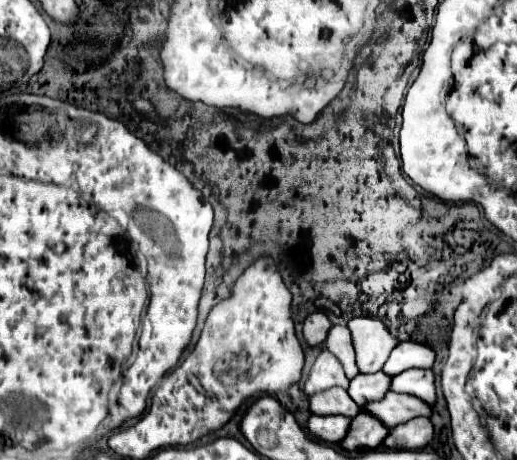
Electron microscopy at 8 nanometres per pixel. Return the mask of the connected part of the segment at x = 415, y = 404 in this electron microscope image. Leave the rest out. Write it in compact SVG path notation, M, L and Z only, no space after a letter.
M387 392L387 396L383 400L365 404L365 406L361 406L361 410L371 412L383 424L397 426L397 424L403 424L403 422L417 418L417 416L431 416L433 406L423 402L421 398L411 396L411 394Z

